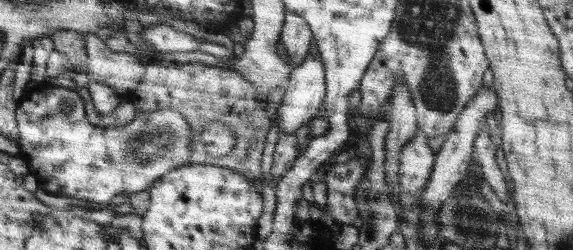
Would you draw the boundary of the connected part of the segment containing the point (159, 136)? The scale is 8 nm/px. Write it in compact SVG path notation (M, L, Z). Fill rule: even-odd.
M54 85L39 87L34 92L27 93L18 104L18 120L21 132L21 152L19 156L28 163L31 168L30 173L37 177L39 181L39 187L53 194L67 195L80 200L88 200L90 202L107 203L113 201L117 195L121 195L125 192L134 194L145 190L151 190L153 189L151 185L155 185L157 180L161 180L161 177L165 177L167 174L170 174L171 171L175 171L175 169L191 165L192 159L190 153L193 149L191 127L189 127L187 118L180 111L177 111L172 107L168 107L163 111L144 111L144 113L139 113L135 117L137 117L135 121L131 121L130 124L125 124L124 126L113 126L110 128L106 128L103 124L102 126L93 126L93 123L89 121L89 117L85 114L85 101L76 90ZM64 103L74 103L74 108L69 113L64 112Z

